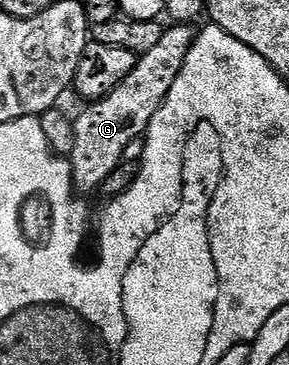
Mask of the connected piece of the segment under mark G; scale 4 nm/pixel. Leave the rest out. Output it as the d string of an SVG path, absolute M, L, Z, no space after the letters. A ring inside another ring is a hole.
M170 24L166 26L164 36L160 36L157 44L140 55L136 68L112 88L108 96L99 102L89 103L74 118L76 128L76 148L68 156L70 176L74 179L74 188L79 195L90 194L98 190L123 165L124 148L132 140L143 137L150 126L152 116L164 104L168 92L172 92L172 84L176 84L176 76L180 76L180 68L184 68L184 60L194 47L196 30L190 24Z

